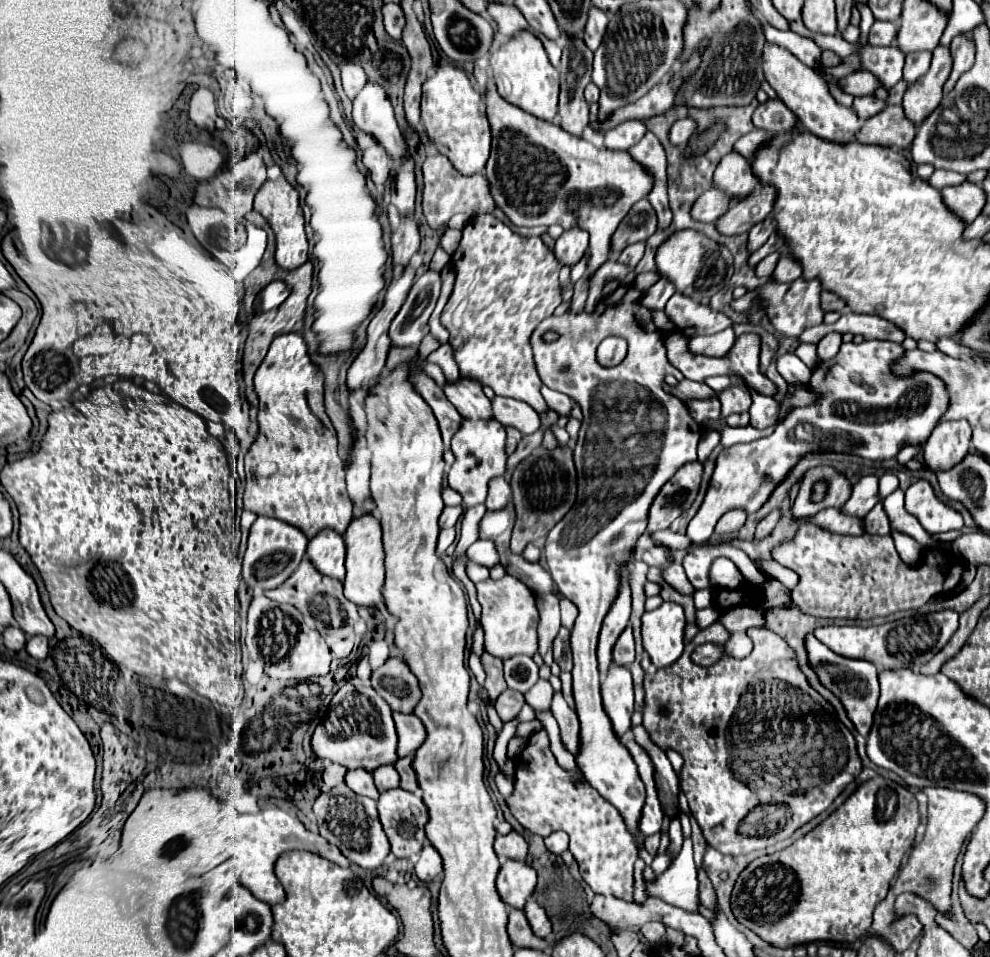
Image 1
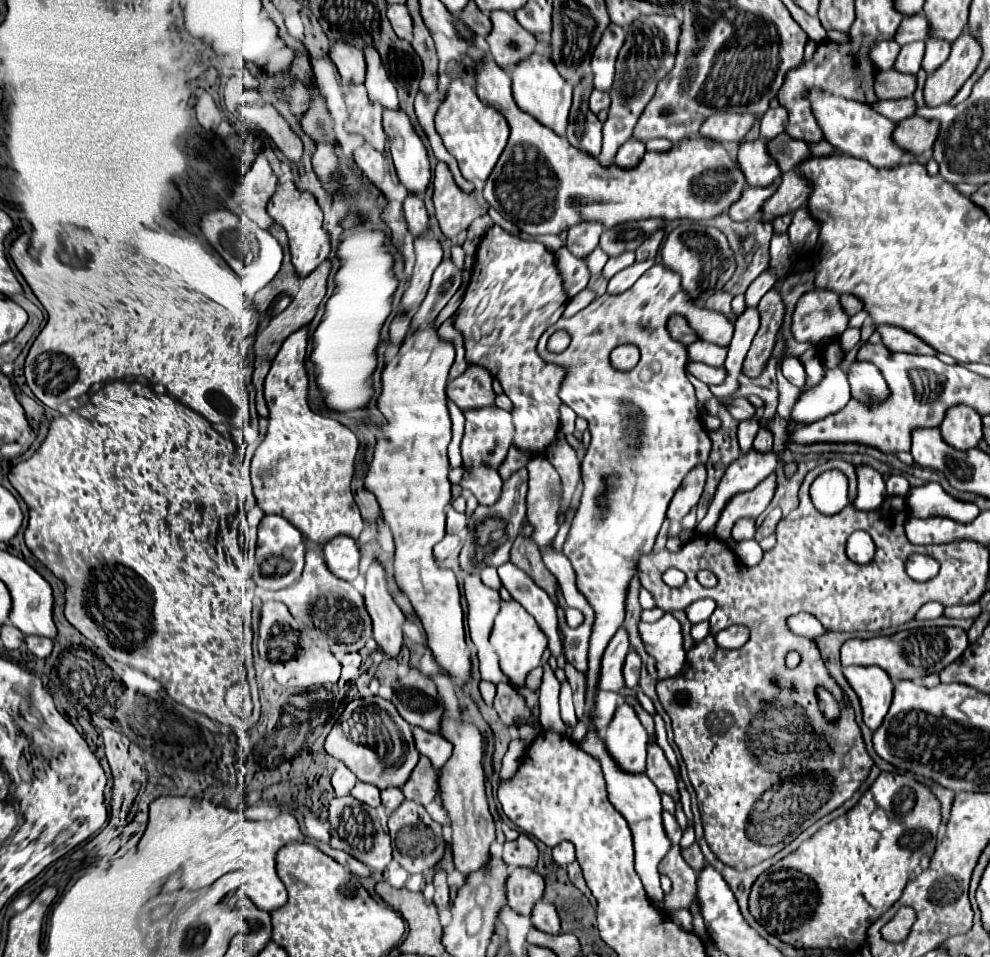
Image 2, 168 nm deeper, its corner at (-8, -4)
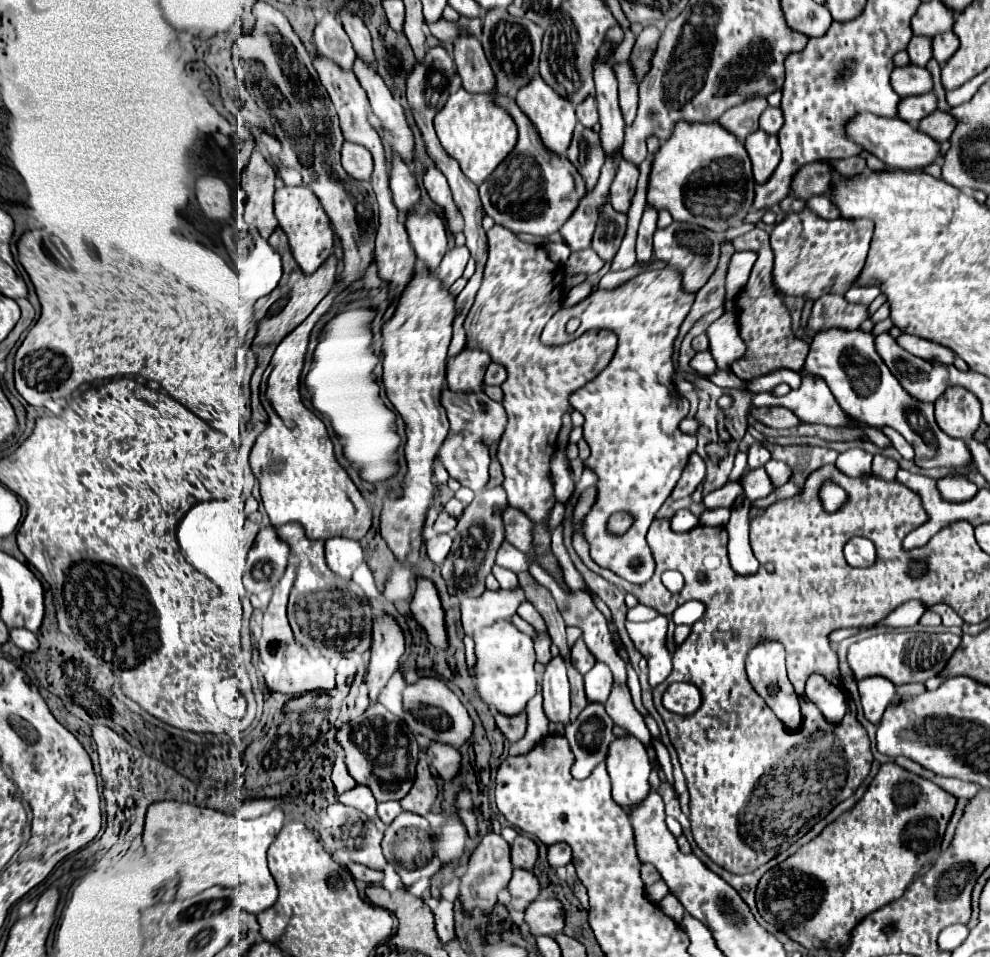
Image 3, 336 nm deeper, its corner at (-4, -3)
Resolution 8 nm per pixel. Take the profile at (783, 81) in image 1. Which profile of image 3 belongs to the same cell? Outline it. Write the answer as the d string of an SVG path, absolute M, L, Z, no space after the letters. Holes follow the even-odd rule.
M860 113L860 117L846 125L846 133L852 141L856 141L858 145L862 145L870 155L882 159L884 163L888 163L894 169L912 169L912 171L922 171L926 165L936 163L938 159L942 159L942 151L940 151L940 143L934 141L932 137L928 137L926 133L918 131L916 127L912 127L910 123L902 121L902 119L886 119L886 117L878 117L872 113Z

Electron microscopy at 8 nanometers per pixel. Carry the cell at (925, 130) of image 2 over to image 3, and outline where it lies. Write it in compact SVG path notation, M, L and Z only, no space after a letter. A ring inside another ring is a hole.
M934 111L930 117L924 117L918 123L918 129L928 133L930 137L936 137L938 143L944 143L950 139L952 131L956 129L956 119L946 111Z

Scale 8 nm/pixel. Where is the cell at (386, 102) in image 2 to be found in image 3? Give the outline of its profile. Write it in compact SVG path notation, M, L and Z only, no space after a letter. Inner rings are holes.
M340 9L338 15L340 15L340 21L342 21L342 25L344 25L344 31L348 33L348 37L350 37L352 43L354 43L356 53L358 53L364 61L370 61L370 63L374 65L374 53L372 53L372 49L370 49L370 33L368 33L364 21L362 21L358 15L350 13L348 9Z

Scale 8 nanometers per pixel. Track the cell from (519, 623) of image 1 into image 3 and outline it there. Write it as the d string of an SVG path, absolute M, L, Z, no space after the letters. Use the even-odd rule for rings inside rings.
M502 619L474 633L474 643L476 643L474 647L476 665L472 669L472 675L480 699L490 709L496 709L500 715L506 717L514 717L526 711L526 703L536 695L536 671L534 671L536 655L532 639L520 633L512 625L512 621Z

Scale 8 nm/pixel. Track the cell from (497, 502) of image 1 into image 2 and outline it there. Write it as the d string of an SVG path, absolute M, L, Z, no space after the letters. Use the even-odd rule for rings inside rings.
M478 466L476 470L470 470L464 476L462 488L470 490L478 498L480 504L492 506L500 498L502 478L500 478L500 474L496 470L490 470L486 466Z

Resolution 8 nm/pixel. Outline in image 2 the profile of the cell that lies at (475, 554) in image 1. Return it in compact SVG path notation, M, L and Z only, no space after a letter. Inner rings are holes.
M512 562L502 564L498 568L498 576L504 588L510 592L510 596L516 598L526 608L526 612L536 618L538 626L548 636L548 648L552 656L558 658L562 654L562 640L558 632L556 604L552 602L552 598L540 586L536 586L536 582L526 572L522 572Z

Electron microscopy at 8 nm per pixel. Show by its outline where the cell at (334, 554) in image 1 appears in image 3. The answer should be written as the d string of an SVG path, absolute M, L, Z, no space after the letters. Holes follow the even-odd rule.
M334 537L326 541L326 563L342 579L350 579L354 569L364 561L364 553L358 541Z

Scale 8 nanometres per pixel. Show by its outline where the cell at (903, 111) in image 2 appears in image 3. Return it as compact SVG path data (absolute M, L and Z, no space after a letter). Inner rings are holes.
M934 93L918 95L918 97L906 97L902 105L898 107L898 117L908 121L910 125L918 125L924 117L934 113L938 109L938 99Z

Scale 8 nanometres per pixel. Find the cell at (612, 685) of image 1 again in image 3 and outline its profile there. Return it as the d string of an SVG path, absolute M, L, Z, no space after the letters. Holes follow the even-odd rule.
M632 735L614 739L610 757L606 759L608 775L612 779L612 799L630 813L650 793L648 775L652 771L644 745Z

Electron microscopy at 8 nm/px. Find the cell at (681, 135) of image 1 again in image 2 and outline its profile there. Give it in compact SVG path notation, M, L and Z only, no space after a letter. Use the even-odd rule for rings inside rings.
M712 114L702 126L700 136L708 140L716 140L726 146L730 142L738 142L754 124L754 114Z

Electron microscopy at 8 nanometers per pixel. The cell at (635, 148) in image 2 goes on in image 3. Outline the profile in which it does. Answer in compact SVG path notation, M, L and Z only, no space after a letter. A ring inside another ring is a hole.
M620 161L614 183L610 187L610 203L618 213L628 213L632 197L636 193L636 183L638 183L638 175L640 171L630 165L630 161Z

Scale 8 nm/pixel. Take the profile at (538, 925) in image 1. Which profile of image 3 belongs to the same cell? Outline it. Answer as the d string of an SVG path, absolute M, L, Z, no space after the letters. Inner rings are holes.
M536 899L528 909L524 921L530 925L532 935L556 937L564 929L564 909L558 899Z

